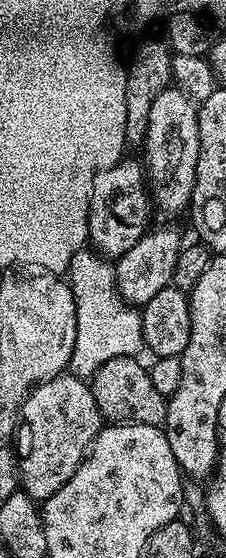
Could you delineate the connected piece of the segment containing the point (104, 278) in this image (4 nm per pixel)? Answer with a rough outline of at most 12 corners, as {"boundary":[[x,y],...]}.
{"boundary":[[76,252],[68,282],[76,344],[68,370],[90,380],[143,353],[142,316],[121,298],[115,263]]}

